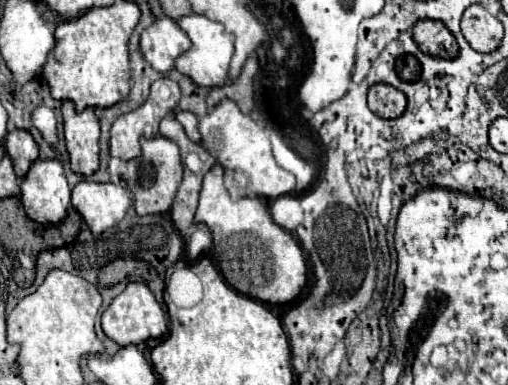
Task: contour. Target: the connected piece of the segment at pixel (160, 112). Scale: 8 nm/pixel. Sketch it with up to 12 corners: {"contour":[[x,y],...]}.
{"contour":[[169,77],[111,127],[111,157],[141,155],[139,137],[155,137],[175,111],[181,89]]}

